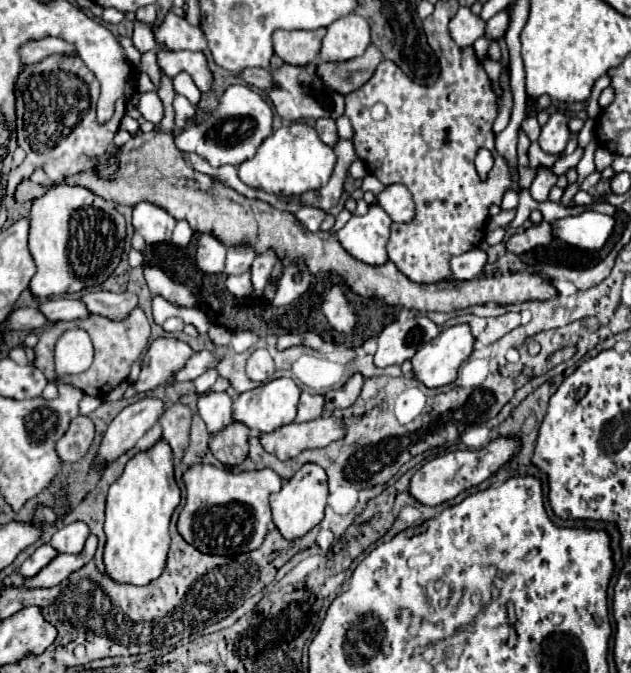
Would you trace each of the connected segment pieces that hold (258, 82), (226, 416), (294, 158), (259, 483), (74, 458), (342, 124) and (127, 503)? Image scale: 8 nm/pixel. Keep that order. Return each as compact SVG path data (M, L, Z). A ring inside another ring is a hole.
M246 68L242 72L242 80L250 86L260 88L260 90L270 90L274 86L272 84L272 74L266 68Z
M212 392L198 398L198 414L204 420L210 436L232 424L232 400L226 392Z
M294 122L292 126L282 126L272 132L258 148L256 156L238 166L238 178L250 186L264 192L274 192L276 196L300 196L308 190L322 188L332 174L336 156L330 146L326 146L316 130L308 124Z
M194 464L184 476L186 506L178 516L178 532L202 554L234 556L262 546L270 524L270 494L278 492L282 480L270 468L256 472L232 472L210 464Z
M76 416L70 422L68 432L62 436L62 440L56 444L56 452L62 462L78 462L90 448L94 440L94 424L86 416Z
M340 116L340 118L336 120L336 126L338 126L338 136L352 142L352 138L354 138L354 128L352 128L350 120L348 120L346 116Z
M158 440L150 450L136 454L124 468L124 474L110 486L106 498L106 546L104 566L114 582L146 586L166 568L168 556L168 524L180 504L180 488L174 480L172 450Z

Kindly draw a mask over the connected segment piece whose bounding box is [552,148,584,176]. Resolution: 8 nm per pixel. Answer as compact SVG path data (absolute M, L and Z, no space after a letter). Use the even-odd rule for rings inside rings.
M576 148L572 154L566 154L566 156L562 156L554 166L552 166L552 172L556 174L556 176L560 176L560 174L566 174L570 168L574 168L576 164L578 164L578 160L582 158L582 154L584 154L584 148Z

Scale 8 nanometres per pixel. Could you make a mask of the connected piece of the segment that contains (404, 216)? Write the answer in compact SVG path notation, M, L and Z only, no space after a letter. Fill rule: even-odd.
M392 184L378 196L378 204L386 210L386 214L392 218L392 222L406 224L414 218L414 200L406 186Z

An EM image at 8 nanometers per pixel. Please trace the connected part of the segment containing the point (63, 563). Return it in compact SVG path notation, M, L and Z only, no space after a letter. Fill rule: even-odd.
M90 536L86 540L86 546L82 552L78 554L58 554L50 564L46 564L38 574L34 574L34 578L24 578L24 588L50 588L60 584L64 578L68 578L72 572L80 570L86 562L90 562L90 558L94 556L98 546L96 536Z

